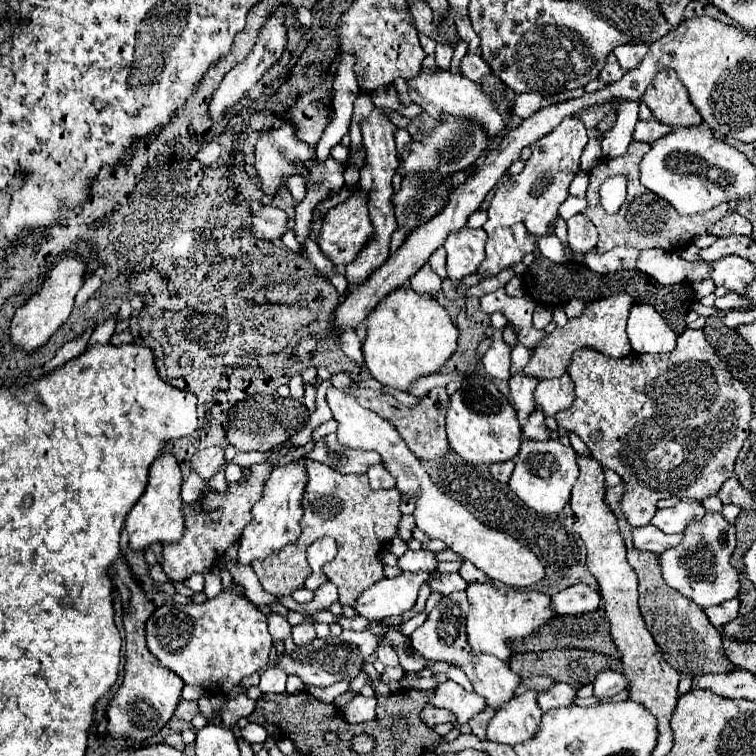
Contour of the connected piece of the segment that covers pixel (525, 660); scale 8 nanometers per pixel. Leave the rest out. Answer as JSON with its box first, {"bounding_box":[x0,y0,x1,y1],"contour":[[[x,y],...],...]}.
{"bounding_box":[510,649,622,689],"contour":[[[554,649],[554,651],[542,651],[542,653],[512,653],[510,669],[522,679],[534,677],[534,675],[546,675],[546,677],[552,677],[554,681],[570,683],[574,689],[580,689],[582,685],[592,683],[600,671],[606,671],[606,669],[622,671],[622,665],[618,663],[616,667],[610,663],[608,657],[594,651],[590,653],[590,651],[580,651],[580,649]]]}

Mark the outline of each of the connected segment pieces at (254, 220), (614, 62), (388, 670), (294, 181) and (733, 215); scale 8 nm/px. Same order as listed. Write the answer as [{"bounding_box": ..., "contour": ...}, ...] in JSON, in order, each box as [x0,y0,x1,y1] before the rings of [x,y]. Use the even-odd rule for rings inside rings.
[{"bounding_box":[248,207,288,241],"contour":[[[260,207],[260,211],[252,211],[248,229],[256,239],[276,241],[284,231],[288,231],[288,217],[276,207]]]},{"bounding_box":[600,53,624,83],"contour":[[[610,53],[610,55],[606,57],[606,63],[604,63],[602,71],[600,71],[600,79],[606,81],[606,83],[614,83],[614,81],[622,79],[622,75],[624,75],[624,69],[618,67],[618,59]]]},{"bounding_box":[380,666,404,684],"contour":[[[386,666],[384,672],[380,675],[380,680],[384,684],[392,681],[399,681],[404,676],[404,670],[401,667]]]},{"bounding_box":[287,175,307,202],"contour":[[[295,175],[287,179],[287,189],[296,202],[300,202],[304,199],[306,194],[306,183],[307,179],[299,175]]]},{"bounding_box":[710,211,752,237],"contour":[[[728,211],[720,221],[710,225],[710,235],[716,237],[728,237],[728,235],[750,235],[752,233],[752,223],[738,215],[736,211]]]}]

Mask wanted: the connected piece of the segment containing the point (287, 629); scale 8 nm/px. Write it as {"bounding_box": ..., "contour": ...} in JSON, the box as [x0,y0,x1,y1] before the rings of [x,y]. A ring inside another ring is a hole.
{"bounding_box":[266,613,292,641],"contour":[[[268,613],[266,617],[268,617],[268,631],[274,639],[284,641],[284,637],[288,637],[292,633],[292,627],[288,625],[286,617],[282,617],[278,613]]]}

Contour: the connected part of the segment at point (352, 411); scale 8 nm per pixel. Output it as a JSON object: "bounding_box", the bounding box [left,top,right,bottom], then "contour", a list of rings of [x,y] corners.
{"bounding_box":[326,387,544,587],"contour":[[[334,387],[326,393],[326,403],[332,411],[332,417],[338,421],[338,441],[346,447],[354,449],[370,449],[378,451],[382,455],[382,465],[396,477],[396,489],[400,493],[406,493],[408,497],[416,499],[416,527],[422,529],[430,539],[440,539],[452,549],[456,555],[460,555],[464,561],[474,563],[480,571],[484,571],[492,581],[504,583],[508,587],[530,587],[538,583],[544,577],[542,563],[534,559],[534,553],[520,545],[516,539],[512,539],[506,533],[492,531],[484,523],[480,523],[470,511],[466,511],[458,501],[446,497],[426,475],[420,461],[414,457],[414,453],[408,451],[404,439],[386,423],[386,419],[378,417],[376,413],[360,407],[352,395],[346,395]]]}

